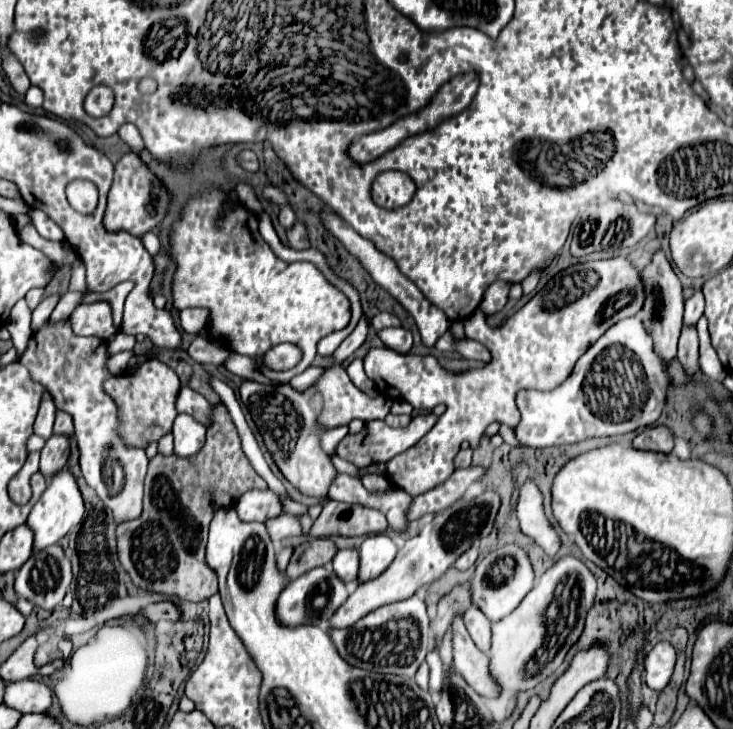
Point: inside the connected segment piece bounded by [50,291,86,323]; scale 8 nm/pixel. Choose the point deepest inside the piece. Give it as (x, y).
(69, 302)

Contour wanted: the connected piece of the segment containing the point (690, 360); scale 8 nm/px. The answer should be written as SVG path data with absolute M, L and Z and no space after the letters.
M682 325L680 343L678 343L678 359L688 373L698 371L698 333L696 325Z

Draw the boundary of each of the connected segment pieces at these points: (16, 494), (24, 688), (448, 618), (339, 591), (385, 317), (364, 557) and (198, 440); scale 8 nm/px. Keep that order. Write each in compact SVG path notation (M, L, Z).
M30 453L20 472L11 479L8 484L8 493L12 501L18 505L24 505L32 496L30 477L38 471L40 453Z
M40 681L8 683L4 691L4 705L20 713L44 713L52 703L52 691Z
M470 583L458 585L448 595L444 595L438 601L438 613L436 613L436 619L432 621L432 637L440 641L442 635L446 633L446 629L450 627L452 619L462 615L470 605L472 605Z
M328 563L314 571L306 571L304 575L300 575L298 579L290 581L284 587L284 591L276 601L276 619L286 627L298 627L298 625L326 627L328 619L346 601L346 597L348 597L348 591L344 583L334 575L334 571L330 571L330 563Z
M386 311L374 315L374 319L372 319L370 323L372 323L372 327L374 327L376 331L378 331L378 329L384 329L384 327L400 327L398 317L392 315L392 313L386 313Z
M384 533L368 535L360 547L358 583L366 583L366 581L382 575L394 561L396 551L398 551L398 547L388 535L384 535Z
M180 413L174 421L174 453L178 457L192 457L196 455L206 441L206 429L200 423L194 423L188 415Z

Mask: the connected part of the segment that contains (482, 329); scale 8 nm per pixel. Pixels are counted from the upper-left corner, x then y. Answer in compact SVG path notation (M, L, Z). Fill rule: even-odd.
M628 257L588 261L554 275L544 289L498 329L486 325L480 309L464 321L468 339L490 339L492 363L482 369L456 375L444 371L434 357L400 355L386 347L370 349L364 357L364 369L380 395L406 399L416 409L432 409L438 403L448 405L438 423L414 447L386 461L390 483L408 491L412 497L444 483L454 473L454 457L460 451L460 443L482 435L472 435L472 431L486 431L492 421L502 421L514 429L520 423L520 411L514 401L516 393L522 387L560 385L590 345L594 345L614 323L634 317L642 309L644 297L640 271ZM588 273L594 273L594 279L588 279Z

